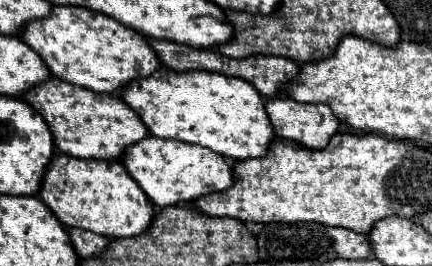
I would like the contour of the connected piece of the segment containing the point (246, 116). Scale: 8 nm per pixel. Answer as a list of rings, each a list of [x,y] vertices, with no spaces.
[[[162,67],[154,75],[122,87],[120,97],[136,111],[154,137],[196,143],[230,159],[242,161],[260,157],[274,139],[264,101],[244,79],[206,71],[170,71]]]

